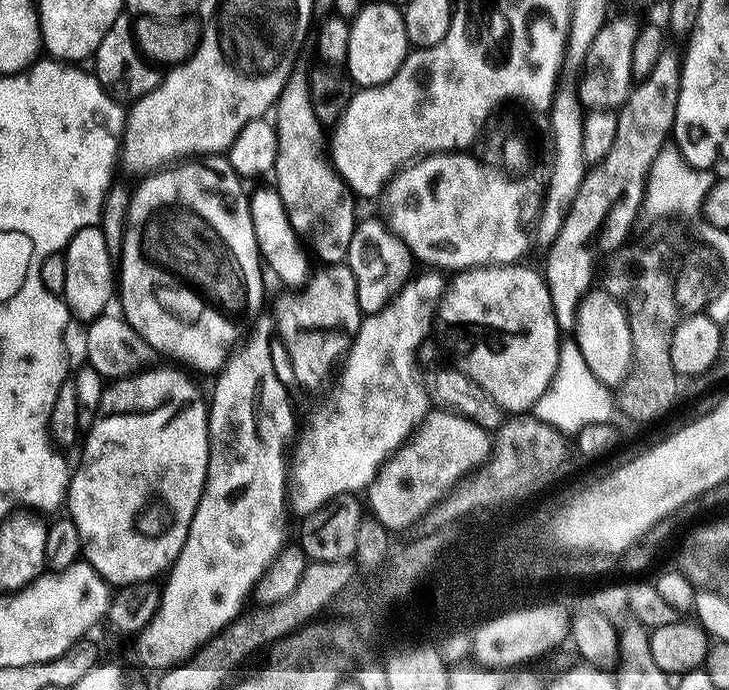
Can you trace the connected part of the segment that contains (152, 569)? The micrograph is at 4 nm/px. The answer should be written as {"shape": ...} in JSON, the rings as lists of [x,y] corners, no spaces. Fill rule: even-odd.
{"shape":[[[168,366],[172,368],[160,368],[154,372],[153,370],[145,370],[143,372],[139,372],[134,376],[125,376],[122,380],[117,380],[111,386],[105,387],[104,389],[104,397],[102,398],[102,402],[100,403],[100,411],[98,415],[95,417],[96,420],[92,424],[92,429],[87,429],[86,439],[83,441],[84,444],[84,453],[80,456],[80,464],[81,468],[71,473],[68,486],[66,489],[66,510],[67,515],[72,518],[74,525],[77,526],[78,534],[80,535],[80,542],[82,545],[82,556],[83,559],[91,566],[91,568],[96,571],[96,573],[103,578],[103,580],[108,581],[109,585],[112,586],[123,586],[126,584],[140,584],[143,580],[151,580],[153,578],[159,577],[159,572],[163,570],[167,564],[172,564],[176,559],[179,558],[180,552],[181,554],[185,551],[184,543],[186,542],[186,538],[188,537],[188,531],[190,530],[190,522],[194,518],[194,510],[198,506],[198,502],[200,501],[200,495],[202,494],[202,490],[204,489],[204,479],[206,478],[206,474],[208,473],[208,410],[209,405],[206,403],[205,397],[204,400],[200,397],[200,392],[198,389],[192,385],[193,377],[189,375],[187,371],[181,370],[176,366]]]}

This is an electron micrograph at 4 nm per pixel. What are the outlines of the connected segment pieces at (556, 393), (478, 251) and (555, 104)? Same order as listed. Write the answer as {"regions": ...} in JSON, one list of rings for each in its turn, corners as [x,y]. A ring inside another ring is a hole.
{"regions":[[[[568,338],[560,345],[560,357],[554,378],[550,386],[538,398],[534,415],[536,419],[546,422],[566,434],[579,434],[591,424],[606,424],[613,419],[614,396],[609,385],[604,384],[592,373],[586,358],[582,358],[582,350],[575,339]]],[[[459,151],[433,154],[401,167],[396,175],[384,185],[379,197],[379,215],[389,231],[404,243],[413,257],[424,264],[433,264],[433,269],[478,268],[489,264],[514,264],[530,244],[530,236],[520,229],[520,188],[516,180],[507,178],[501,171],[491,172],[483,168],[472,154]]],[[[557,87],[556,94],[552,97],[550,109],[550,136],[552,136],[550,144],[555,153],[553,158],[554,172],[547,187],[543,189],[544,209],[540,212],[540,225],[536,228],[536,236],[534,232],[535,243],[537,240],[541,246],[547,246],[556,240],[558,230],[562,230],[562,222],[584,181],[586,161],[582,150],[582,134],[584,133],[585,115],[586,112],[580,103],[577,89],[575,87]]]]}

